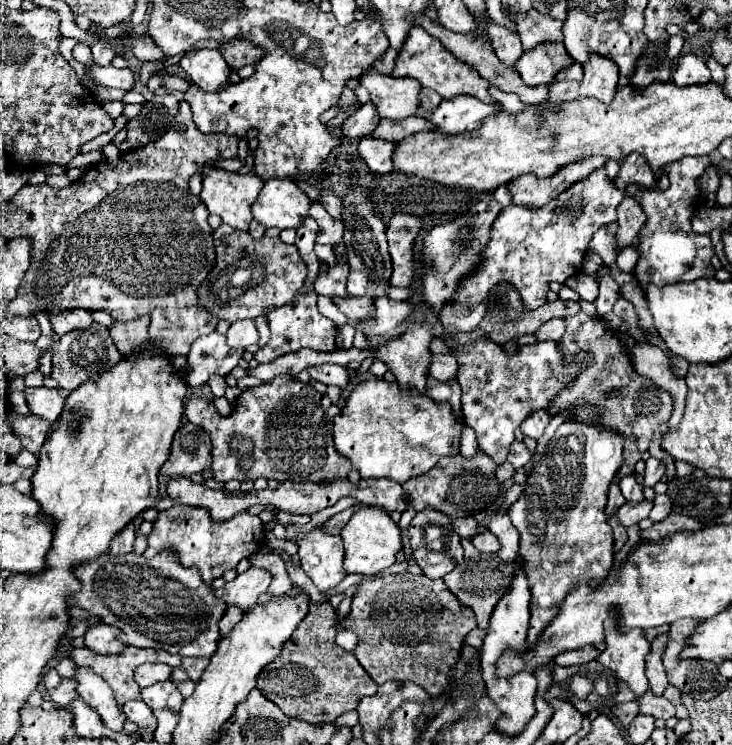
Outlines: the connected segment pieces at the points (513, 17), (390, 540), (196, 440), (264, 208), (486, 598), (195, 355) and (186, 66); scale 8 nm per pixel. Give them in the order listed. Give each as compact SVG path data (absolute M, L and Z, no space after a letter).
M529 10L527 14L507 14L503 12L511 22L517 26L517 34L523 42L523 50L531 50L541 42L563 42L561 26L563 22L551 20L537 10Z
M361 508L351 516L349 524L345 526L345 570L349 574L375 576L383 568L395 564L395 556L401 548L403 548L401 532L385 510Z
M185 422L173 436L173 446L167 462L161 468L163 476L193 476L211 466L211 438L191 422Z
M273 178L265 182L265 188L253 204L253 216L267 228L297 228L303 224L303 218L309 216L311 204L311 198L301 192L295 182L287 182L287 178Z
M465 558L463 562L459 562L459 566L455 566L455 570L451 570L447 576L443 576L443 582L447 584L451 594L463 606L467 606L475 612L479 628L487 628L495 604L511 588L511 578L515 574L515 566L517 566L517 562L499 562L499 558L481 558L481 560Z
M211 332L203 338L197 338L197 342L191 346L187 356L187 366L191 368L191 372L183 370L181 374L189 386L201 386L213 374L225 376L227 372L231 372L241 356L243 350L231 350L227 346L225 334Z
M199 50L181 58L179 66L195 86L205 92L215 92L219 86L229 86L229 66L219 50Z

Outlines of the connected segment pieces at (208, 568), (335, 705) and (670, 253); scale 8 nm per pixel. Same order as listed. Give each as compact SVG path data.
M175 504L169 510L157 514L153 522L153 532L149 534L149 546L145 550L147 558L163 550L175 550L183 566L197 566L203 582L211 584L215 578L223 576L225 570L235 568L243 558L249 558L265 544L265 528L259 516L239 512L227 522L215 522L207 510L197 506Z
M310 602L307 618L293 632L293 640L285 642L283 654L271 664L271 672L261 672L257 678L257 688L263 696L275 702L287 716L311 724L333 722L343 712L355 710L359 698L377 690L377 684L371 682L357 658L335 644L335 618L337 612L329 602Z
M709 156L699 158L683 158L679 162L673 162L665 166L665 174L671 182L669 190L641 190L635 194L641 208L647 214L647 222L641 228L641 244L639 252L641 258L635 266L633 276L639 280L641 288L645 288L649 282L653 284L675 284L675 282L691 282L703 276L715 276L715 268L711 266L713 258L713 244L709 236L695 234L691 230L691 218L695 212L695 198L699 196L697 178L705 172L705 168L711 164Z

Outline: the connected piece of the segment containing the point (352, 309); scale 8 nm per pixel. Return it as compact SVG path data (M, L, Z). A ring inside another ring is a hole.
M335 298L333 300L339 310L349 318L349 322L365 322L367 318L371 318L371 302L373 298Z

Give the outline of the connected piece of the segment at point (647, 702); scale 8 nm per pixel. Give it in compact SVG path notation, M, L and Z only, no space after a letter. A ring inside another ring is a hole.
M645 692L639 698L639 708L641 708L641 714L649 714L653 718L667 720L675 716L675 706L665 696L653 696L651 692Z

